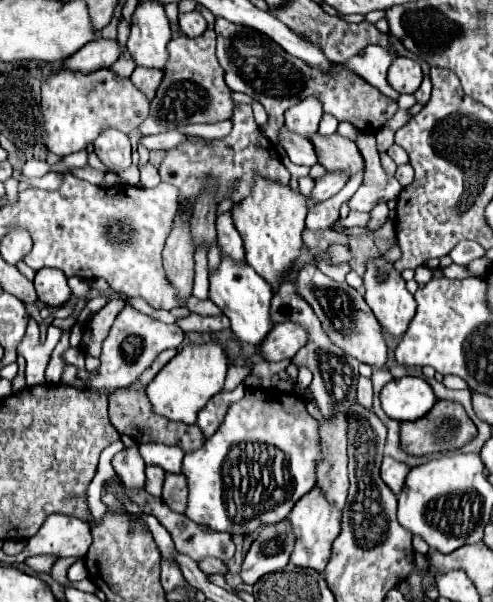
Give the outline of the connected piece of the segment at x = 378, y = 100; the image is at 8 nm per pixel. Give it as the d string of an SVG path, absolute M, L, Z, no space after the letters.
M220 16L216 18L214 30L218 34L216 54L224 70L226 84L234 92L244 92L254 96L254 100L258 100L266 108L270 116L268 126L272 126L272 130L282 128L284 112L294 104L298 104L298 100L304 100L306 96L318 96L326 114L336 116L340 122L354 124L360 132L378 132L382 124L388 118L392 118L398 110L398 104L392 98L380 94L374 86L370 86L362 78L346 70L340 70L336 76L326 76L318 70L312 70L302 60L290 56L288 52L282 52L282 48L278 48L274 40L262 36L262 32L254 28L228 22L226 18Z

